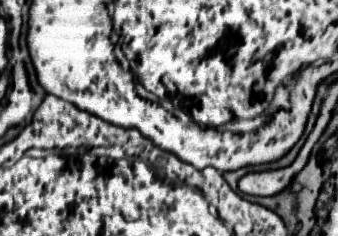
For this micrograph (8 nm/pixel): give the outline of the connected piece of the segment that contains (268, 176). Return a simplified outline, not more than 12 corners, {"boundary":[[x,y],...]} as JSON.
{"boundary":[[316,132],[292,166],[246,174],[238,188],[250,196],[280,194],[306,166]]}

